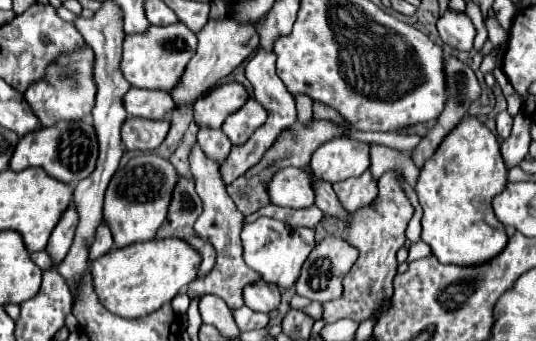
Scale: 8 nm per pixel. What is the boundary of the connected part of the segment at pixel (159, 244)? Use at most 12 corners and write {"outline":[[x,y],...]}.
{"outline":[[185,241],[113,247],[91,263],[103,307],[127,319],[169,303],[199,269]]}

